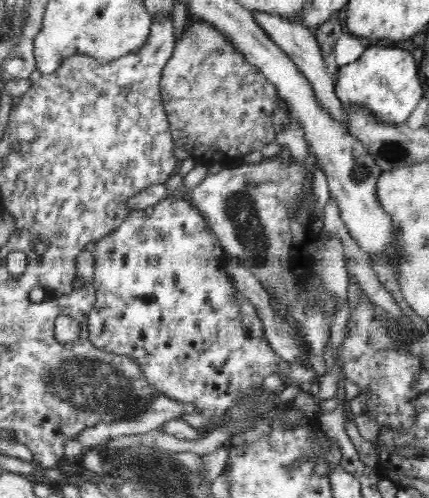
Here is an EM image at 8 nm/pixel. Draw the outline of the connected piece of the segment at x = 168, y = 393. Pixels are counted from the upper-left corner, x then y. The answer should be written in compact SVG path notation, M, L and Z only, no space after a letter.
M167 196L159 203L146 207L145 209L133 210L127 214L126 220L119 224L116 230L103 236L95 243L92 250L94 257L94 279L91 286L96 293L96 302L88 315L88 338L95 347L101 351L112 353L113 355L126 355L131 361L138 363L142 369L143 377L154 387L162 396L190 403L198 409L198 413L211 419L212 423L220 419L224 413L235 403L236 399L242 397L253 388L262 385L263 379L270 373L279 373L283 377L289 377L293 386L298 386L300 391L310 393L315 397L319 396L319 383L317 383L317 373L309 365L290 364L271 348L269 340L265 337L265 329L261 318L258 316L255 306L246 301L245 296L237 291L235 284L225 271L224 248L216 233L210 228L210 223L204 215L190 202Z

